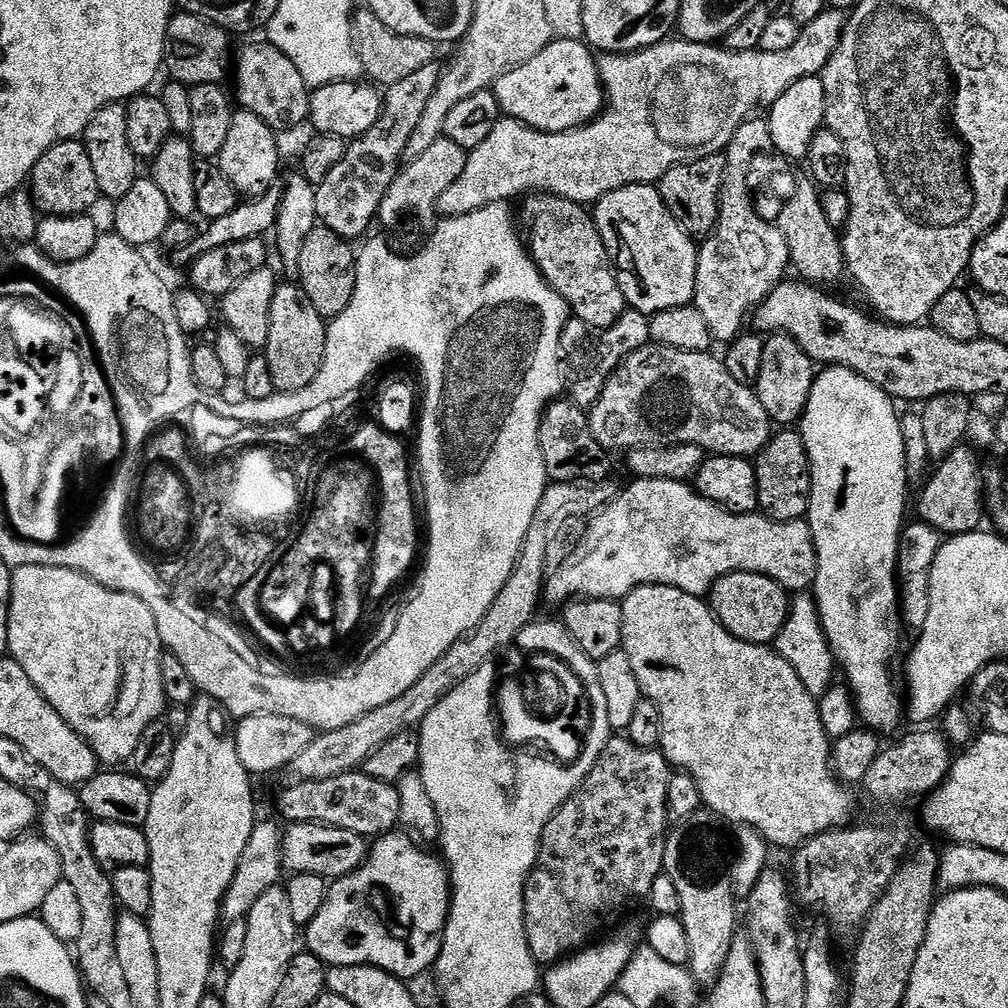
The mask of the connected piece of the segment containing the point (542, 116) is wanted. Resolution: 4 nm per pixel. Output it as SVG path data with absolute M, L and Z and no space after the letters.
M553 39L530 62L500 77L494 85L496 100L505 117L520 120L539 132L568 132L591 124L606 107L600 66L593 49L583 39Z

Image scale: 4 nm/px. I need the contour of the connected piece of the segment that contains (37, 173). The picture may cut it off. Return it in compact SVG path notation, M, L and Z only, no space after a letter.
M79 139L63 140L55 144L34 166L30 177L30 191L36 208L44 216L83 216L88 214L94 202L101 197L98 178L86 154L86 146Z

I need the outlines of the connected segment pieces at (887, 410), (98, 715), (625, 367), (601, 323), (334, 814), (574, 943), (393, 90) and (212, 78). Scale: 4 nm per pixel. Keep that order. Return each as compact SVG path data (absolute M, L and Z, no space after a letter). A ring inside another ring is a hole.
M828 366L817 375L814 386L810 390L810 398L806 402L804 417L800 419L798 431L802 442L806 446L806 454L812 471L812 493L810 494L810 506L806 517L814 546L816 547L816 583L814 585L814 599L817 610L820 613L822 630L832 648L832 656L838 665L839 671L844 671L846 687L852 693L852 699L856 701L856 715L863 727L871 728L877 734L892 732L902 720L902 696L896 693L896 684L892 681L892 659L900 648L900 632L902 633L902 601L898 587L898 573L896 571L896 559L900 549L900 533L903 532L906 523L904 511L908 508L908 489L910 483L906 468L906 450L903 449L900 416L896 412L897 405L891 396L886 395L881 388L874 386L862 374L858 374L849 368Z
M25 562L21 568L13 567L11 573L7 655L26 670L46 702L92 747L101 765L127 765L146 728L166 712L160 669L162 645L155 614L142 598L110 590L72 568Z
M651 342L630 354L616 367L598 402L590 409L588 425L594 438L598 438L602 447L609 450L631 450L641 447L642 442L651 442L656 446L693 444L708 454L754 458L772 439L774 425L768 419L766 410L762 410L762 402L758 402L755 391L742 386L742 382L734 382L723 359L716 357L715 360L714 357L712 352L683 352Z
M532 194L523 201L524 212L532 216L532 225L526 232L526 247L532 260L544 275L545 282L550 285L568 303L571 315L591 328L609 328L622 318L628 308L628 299L622 294L622 286L618 286L616 266L602 242L602 234L598 230L593 213L585 205L575 204L561 196L551 194Z
M362 770L325 780L292 782L280 796L280 812L285 816L285 821L294 824L329 824L365 838L379 838L387 832L397 831L401 810L396 786L378 782L378 778L370 778Z
M613 735L606 742L598 762L594 762L590 774L581 782L575 794L552 815L540 839L540 853L536 859L536 864L532 868L531 874L528 875L528 881L524 887L524 929L526 930L526 938L530 946L530 954L536 960L537 965L555 966L565 958L587 949L601 935L599 932L607 924L612 924L619 918L619 908L626 907L631 900L643 901L650 894L654 882L662 875L664 870L664 842L670 831L666 786L670 782L672 773L673 769L670 767L668 759L664 757L663 752L654 748L634 746L634 742L630 742L627 735Z
M439 63L422 66L422 70L402 78L402 82L387 85L378 122L349 143L342 162L326 174L326 182L316 185L316 219L323 227L349 242L369 235L368 227L377 223L382 202L402 167L406 142L418 130L422 110L426 110L426 102L430 102L430 94L438 86L441 71Z
M180 10L168 21L163 67L178 84L220 84L224 71L230 68L230 53L233 51L230 34L214 22L204 20ZM232 48L232 49L231 49ZM228 51L229 56L228 56Z

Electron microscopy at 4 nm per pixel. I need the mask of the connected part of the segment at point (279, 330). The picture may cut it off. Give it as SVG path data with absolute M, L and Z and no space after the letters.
M277 283L274 290L274 302L270 302L270 338L262 349L262 355L270 362L270 374L274 377L274 386L278 392L297 392L310 386L314 378L318 378L318 370L322 370L322 362L326 358L326 338L330 331L324 316L314 310L306 290L302 290L299 283Z

